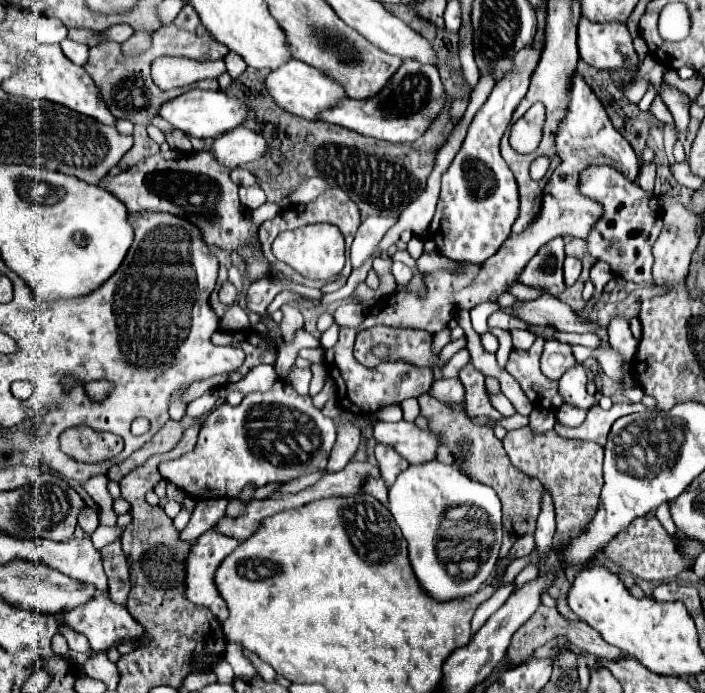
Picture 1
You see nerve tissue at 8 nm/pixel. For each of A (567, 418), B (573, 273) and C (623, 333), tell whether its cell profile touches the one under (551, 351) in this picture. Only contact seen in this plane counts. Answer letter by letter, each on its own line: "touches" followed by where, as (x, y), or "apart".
A: apart
B: apart
C: apart

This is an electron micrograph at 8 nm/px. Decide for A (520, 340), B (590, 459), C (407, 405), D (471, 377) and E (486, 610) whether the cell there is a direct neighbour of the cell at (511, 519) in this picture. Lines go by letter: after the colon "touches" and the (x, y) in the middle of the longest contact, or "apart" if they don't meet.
A: apart
B: touches (519, 468)
C: touches (419, 406)
D: touches (469, 416)
E: apart

